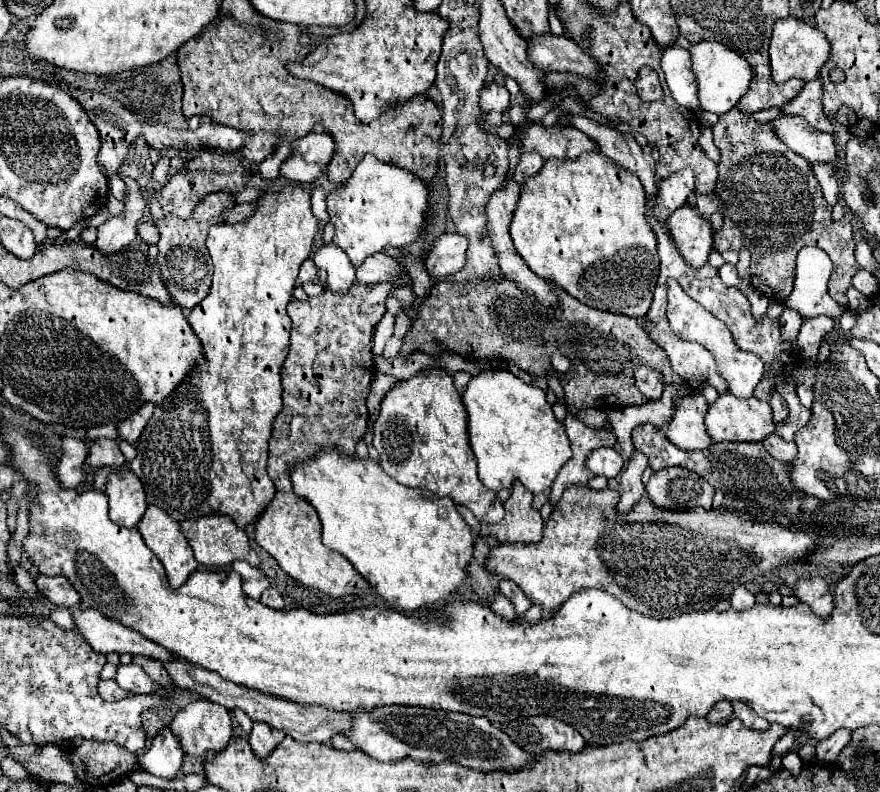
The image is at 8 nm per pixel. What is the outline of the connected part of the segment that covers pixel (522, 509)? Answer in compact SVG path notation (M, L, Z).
M514 481L512 495L504 503L506 515L502 523L492 525L488 535L494 535L500 543L536 543L542 539L544 521L540 511L532 507L532 493L520 483Z

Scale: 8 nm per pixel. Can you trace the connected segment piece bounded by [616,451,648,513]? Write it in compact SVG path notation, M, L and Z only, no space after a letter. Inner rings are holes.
M636 451L632 461L626 463L626 469L620 473L620 485L618 485L618 489L620 489L622 495L620 495L620 501L616 505L616 509L620 513L630 511L642 499L642 495L646 493L644 485L642 485L642 471L644 471L646 465L648 465L646 463L646 455Z

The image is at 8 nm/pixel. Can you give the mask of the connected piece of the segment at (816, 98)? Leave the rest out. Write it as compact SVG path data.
M820 77L814 79L812 83L806 83L804 89L800 89L798 97L794 101L790 101L790 105L782 105L780 111L784 115L804 117L814 129L826 131L830 135L836 133L834 125L830 123L830 119L822 111L822 83L820 83Z

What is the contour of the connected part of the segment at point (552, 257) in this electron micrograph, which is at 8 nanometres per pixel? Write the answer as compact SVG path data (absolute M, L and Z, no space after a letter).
M592 151L578 159L550 159L538 175L522 185L518 207L510 223L510 235L516 251L538 277L556 283L588 307L640 319L652 305L660 265L656 235L646 223L644 213L646 193L638 177L614 165L614 161L606 161L602 153Z

